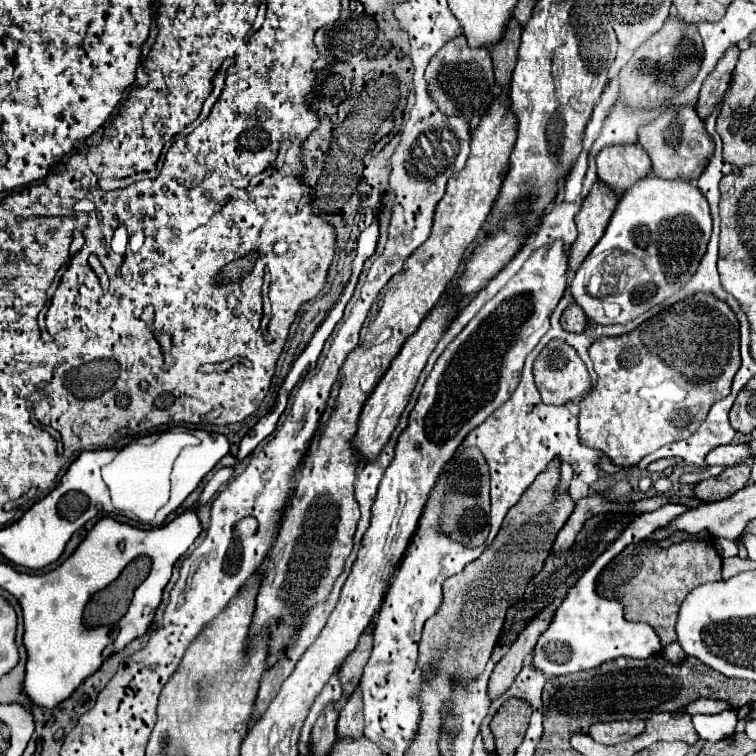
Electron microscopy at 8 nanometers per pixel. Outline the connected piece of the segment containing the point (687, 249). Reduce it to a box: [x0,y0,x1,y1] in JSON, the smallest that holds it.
[571,173,709,325]

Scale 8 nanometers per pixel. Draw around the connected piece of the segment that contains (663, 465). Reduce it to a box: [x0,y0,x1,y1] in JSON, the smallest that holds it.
[649,457,681,473]

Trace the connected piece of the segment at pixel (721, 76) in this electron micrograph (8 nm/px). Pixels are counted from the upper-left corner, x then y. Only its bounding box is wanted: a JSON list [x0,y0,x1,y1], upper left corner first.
[697,47,739,121]

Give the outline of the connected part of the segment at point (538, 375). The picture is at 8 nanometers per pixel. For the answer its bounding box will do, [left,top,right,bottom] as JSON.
[533,339,591,405]

